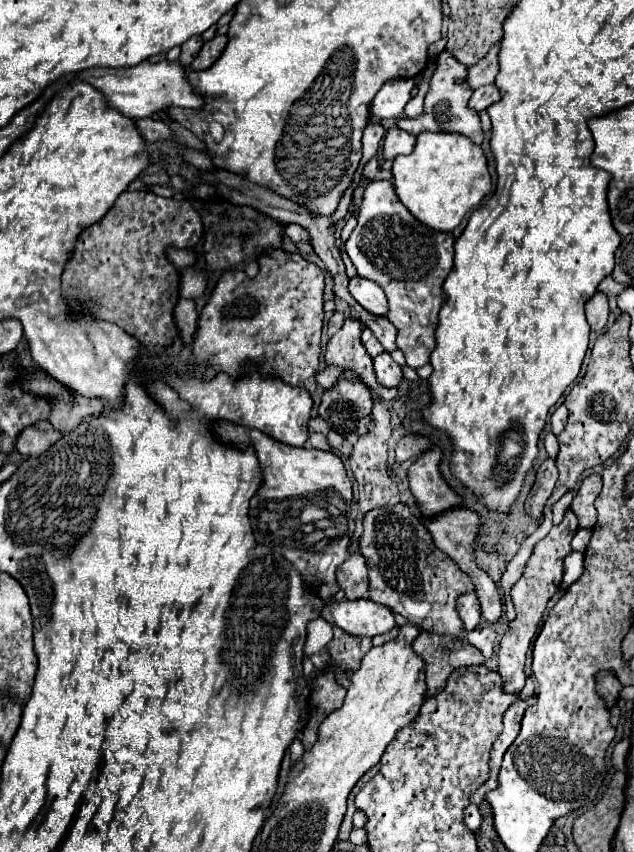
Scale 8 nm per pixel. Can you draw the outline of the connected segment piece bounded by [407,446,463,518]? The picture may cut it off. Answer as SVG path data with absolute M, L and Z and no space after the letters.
M435 446L433 450L423 452L423 456L419 456L407 470L409 490L423 518L435 518L439 512L463 506L463 498L455 494L441 476L441 456L441 448Z

